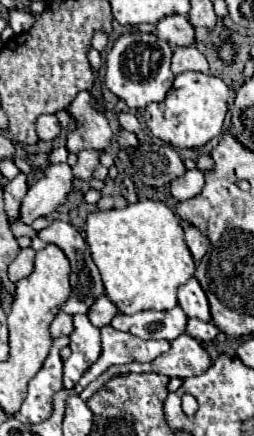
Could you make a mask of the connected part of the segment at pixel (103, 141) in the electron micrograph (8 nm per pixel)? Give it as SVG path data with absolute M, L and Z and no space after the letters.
M80 91L76 99L66 107L66 113L76 121L76 127L68 133L66 149L78 153L82 149L106 149L112 139L112 131L104 113L98 113L90 105L90 93Z

